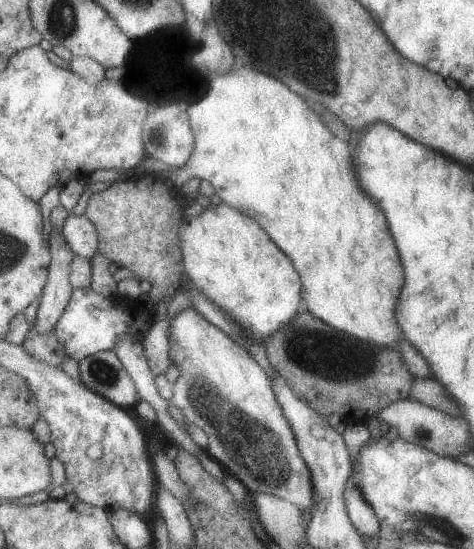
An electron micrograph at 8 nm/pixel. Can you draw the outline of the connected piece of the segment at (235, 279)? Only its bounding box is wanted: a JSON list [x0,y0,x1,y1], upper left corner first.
[182,202,306,342]

